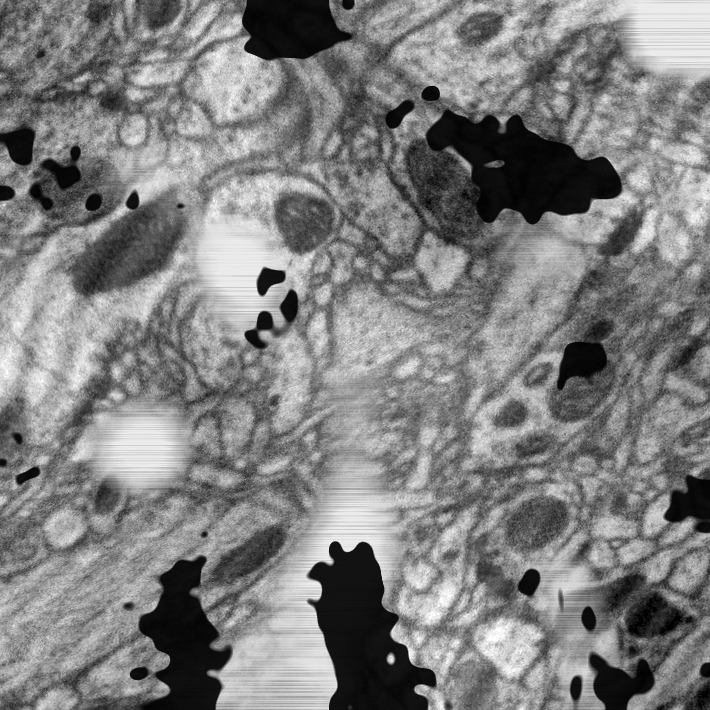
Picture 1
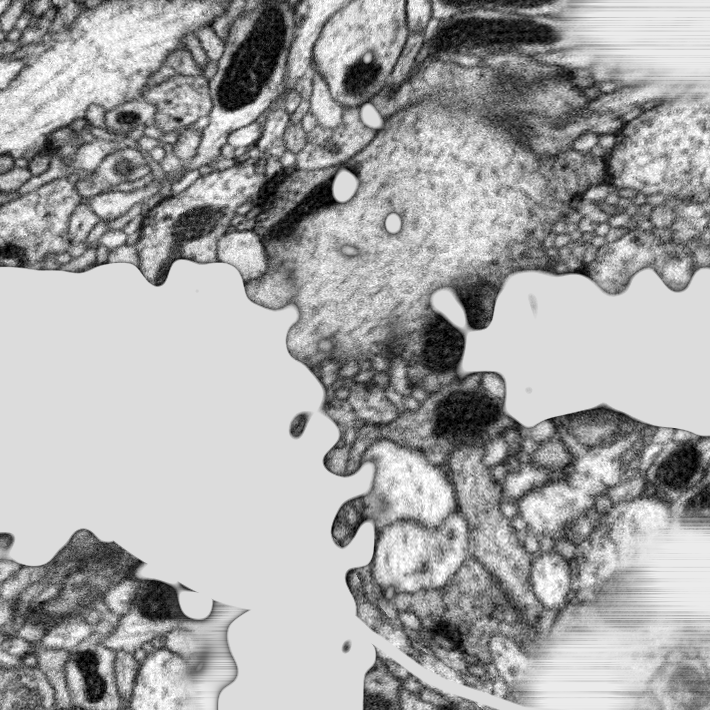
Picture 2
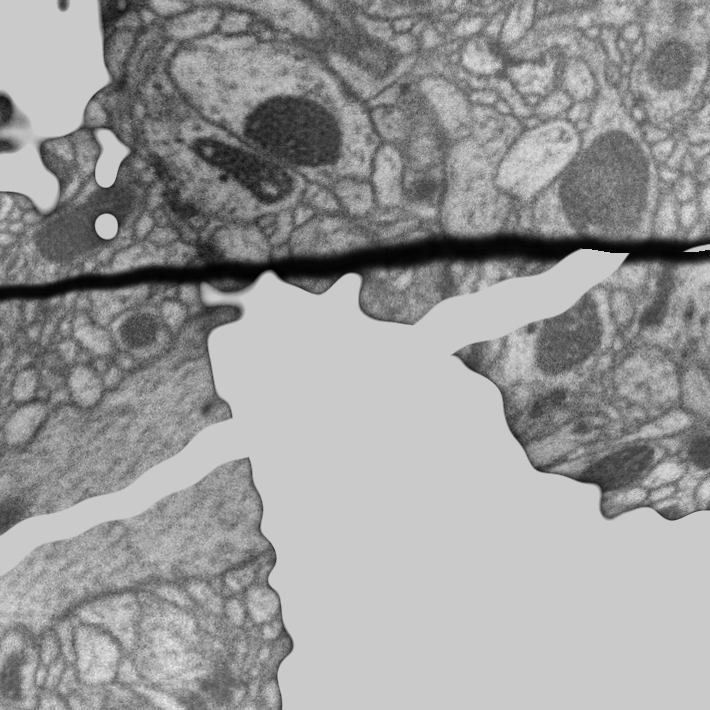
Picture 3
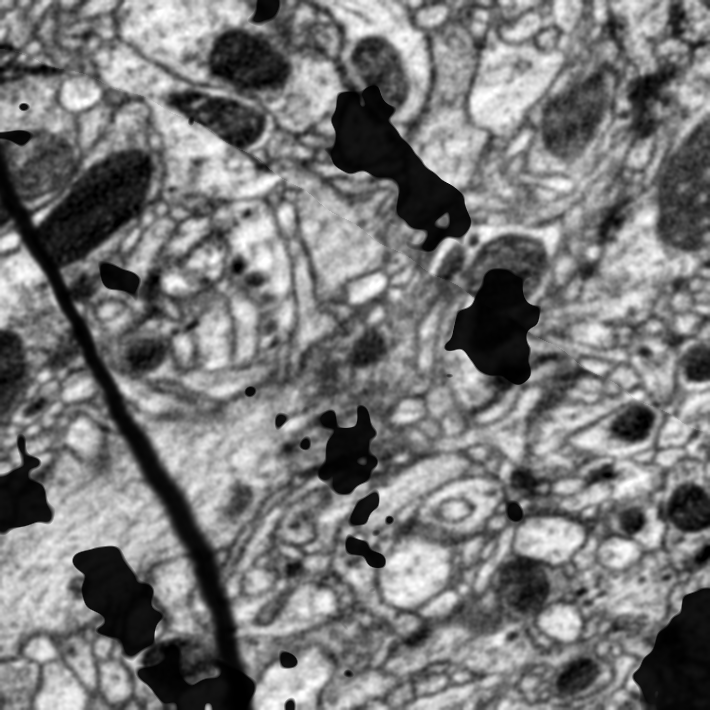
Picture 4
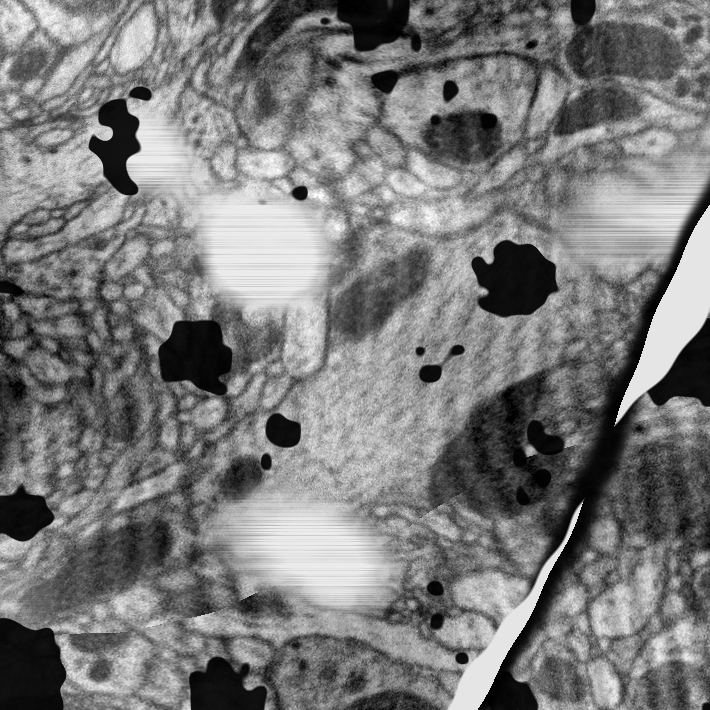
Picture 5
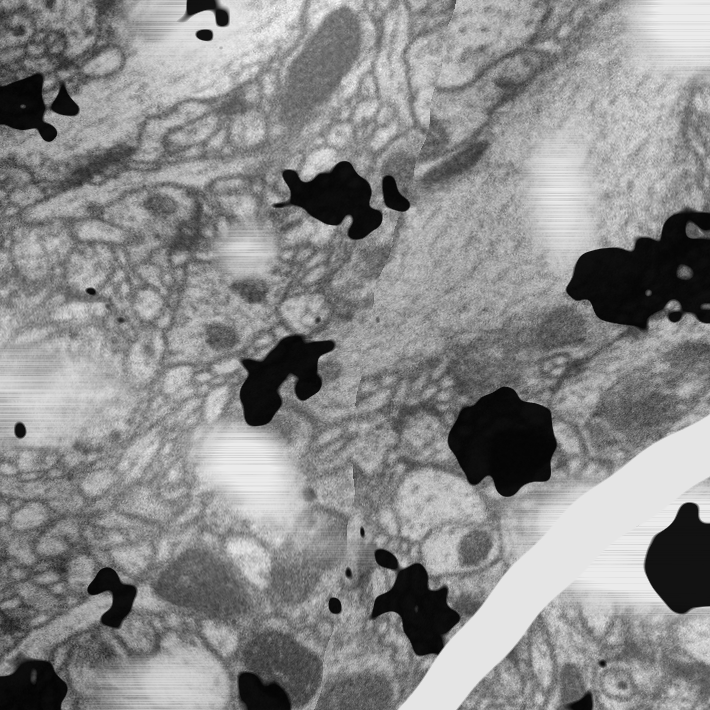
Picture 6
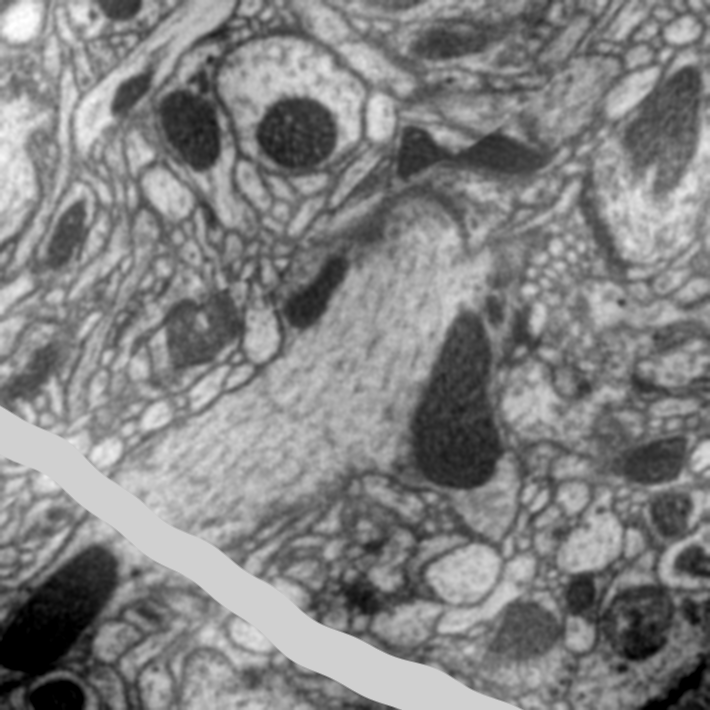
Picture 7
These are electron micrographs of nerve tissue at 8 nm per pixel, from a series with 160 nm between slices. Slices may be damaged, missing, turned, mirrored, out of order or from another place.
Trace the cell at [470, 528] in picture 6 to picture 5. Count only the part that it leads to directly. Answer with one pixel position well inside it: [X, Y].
[474, 630]

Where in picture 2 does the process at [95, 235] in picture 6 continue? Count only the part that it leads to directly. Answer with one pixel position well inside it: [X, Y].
[111, 206]

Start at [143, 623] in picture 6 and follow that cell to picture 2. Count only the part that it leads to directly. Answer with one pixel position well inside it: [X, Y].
[126, 669]

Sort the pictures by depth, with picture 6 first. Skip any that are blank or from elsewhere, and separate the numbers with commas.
6, 2, 5, 7, 3, 4, 1

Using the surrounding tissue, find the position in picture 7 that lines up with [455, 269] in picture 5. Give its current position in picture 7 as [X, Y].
[364, 226]

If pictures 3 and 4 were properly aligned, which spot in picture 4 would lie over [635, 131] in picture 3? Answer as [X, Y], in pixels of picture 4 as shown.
[609, 46]

